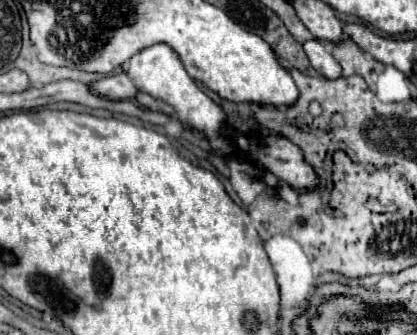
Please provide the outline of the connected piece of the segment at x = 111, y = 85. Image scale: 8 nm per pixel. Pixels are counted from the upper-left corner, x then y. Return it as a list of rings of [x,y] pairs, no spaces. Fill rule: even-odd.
[[[116,73],[116,75],[108,75],[96,83],[90,85],[90,89],[96,95],[114,99],[114,101],[122,101],[122,99],[134,99],[138,89],[134,87],[134,83],[128,79],[126,73]]]

